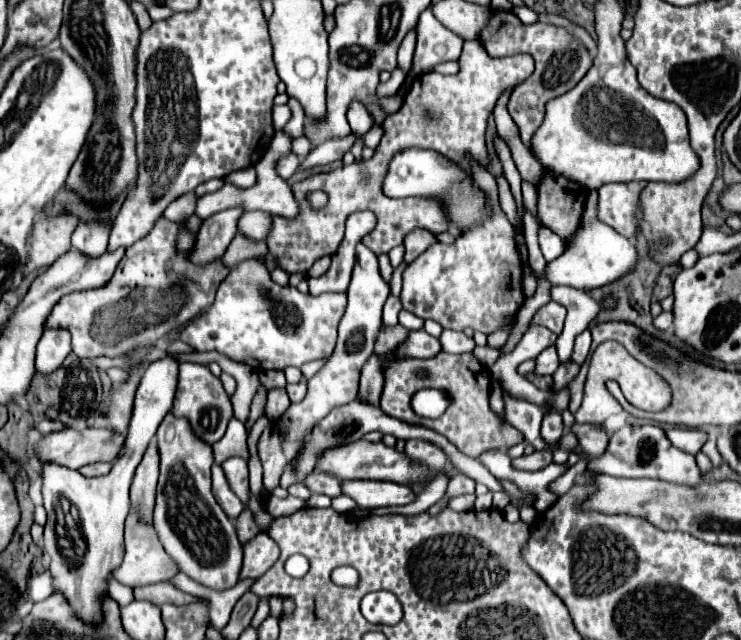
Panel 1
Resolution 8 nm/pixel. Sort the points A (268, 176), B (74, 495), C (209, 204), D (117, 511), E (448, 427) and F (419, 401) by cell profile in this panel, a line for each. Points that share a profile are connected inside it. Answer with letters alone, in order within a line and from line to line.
A C
B D
E
F

